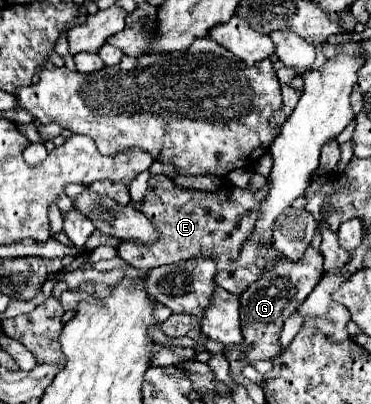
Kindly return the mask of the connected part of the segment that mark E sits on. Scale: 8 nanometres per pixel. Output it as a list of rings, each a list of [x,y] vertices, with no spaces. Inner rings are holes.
[[[150,177],[148,181],[148,191],[146,191],[146,201],[142,202],[142,213],[154,222],[152,223],[160,235],[160,241],[146,245],[146,243],[134,243],[134,241],[122,241],[118,247],[118,255],[132,267],[138,269],[154,269],[194,257],[210,257],[216,263],[216,275],[214,281],[222,289],[240,295],[252,285],[264,271],[266,265],[272,263],[276,257],[284,259],[284,253],[278,249],[270,249],[260,253],[254,265],[250,267],[240,267],[234,265],[240,255],[242,245],[254,233],[254,225],[260,217],[260,203],[264,201],[268,193],[268,185],[260,187],[258,191],[252,189],[238,189],[238,187],[224,187],[218,191],[194,191],[194,189],[184,189],[178,187],[172,179],[168,177]]]

